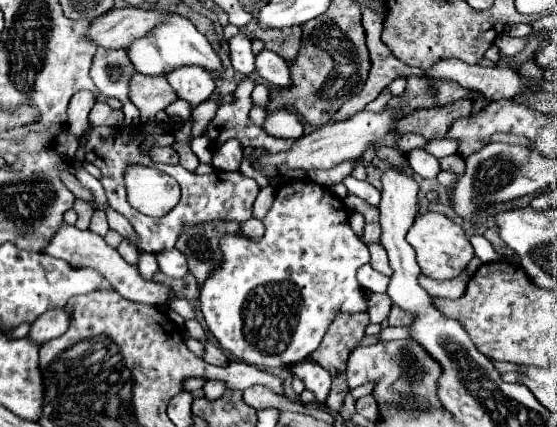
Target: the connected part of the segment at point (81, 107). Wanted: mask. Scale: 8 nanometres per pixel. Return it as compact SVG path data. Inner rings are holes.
M79 91L77 95L73 95L73 99L69 103L69 111L67 111L67 115L69 115L69 131L77 139L85 133L85 129L89 125L87 117L89 117L89 111L91 111L93 103L95 103L95 99L93 99L91 91Z

